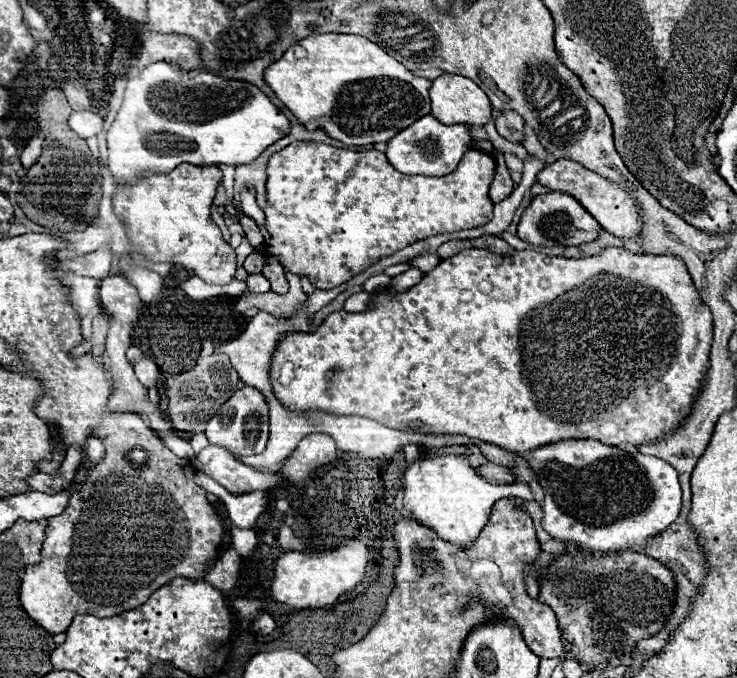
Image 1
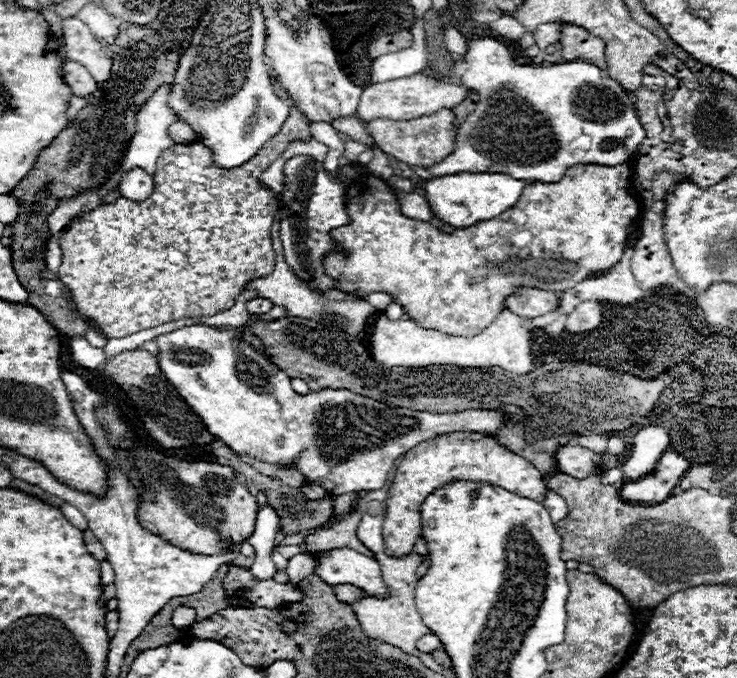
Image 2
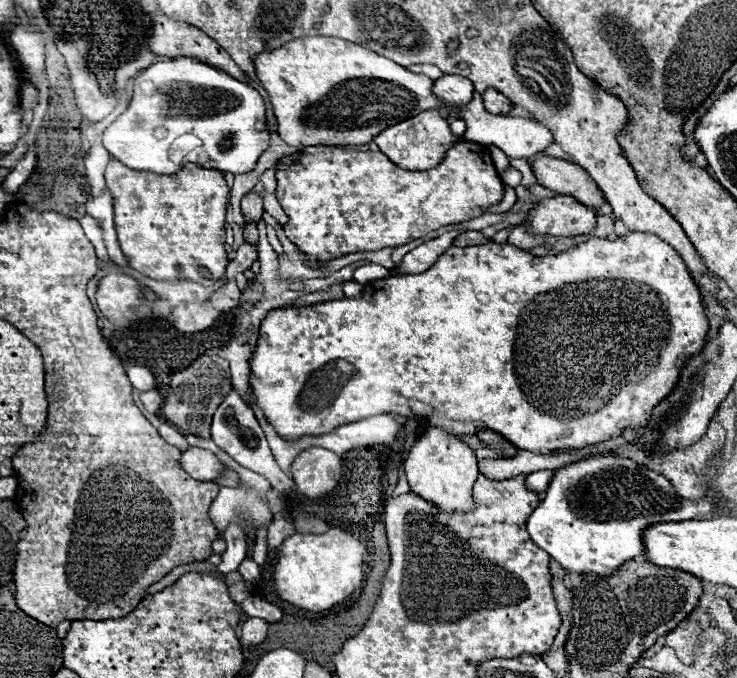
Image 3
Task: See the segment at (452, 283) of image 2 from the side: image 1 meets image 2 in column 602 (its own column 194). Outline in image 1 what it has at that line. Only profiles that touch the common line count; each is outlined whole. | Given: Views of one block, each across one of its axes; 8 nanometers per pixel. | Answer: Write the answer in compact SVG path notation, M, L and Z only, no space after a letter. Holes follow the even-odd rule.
M180 164L170 174L146 174L138 182L130 186L118 186L114 192L114 212L118 218L126 222L128 238L134 246L140 248L140 252L152 260L152 262L172 262L180 264L188 270L194 270L196 276L210 284L230 284L236 272L236 254L230 244L222 240L220 228L210 218L210 206L212 198L216 194L216 188L222 180L222 172L218 166L192 166L192 164Z

